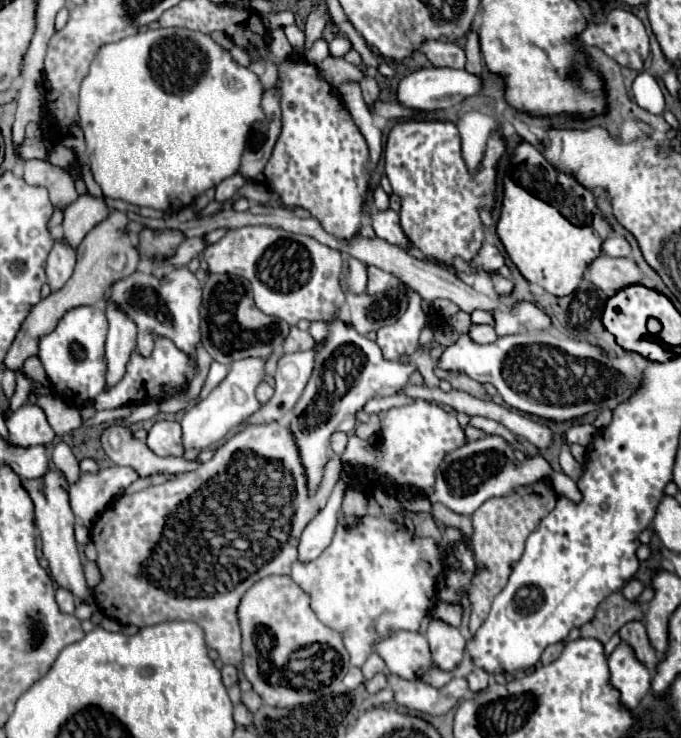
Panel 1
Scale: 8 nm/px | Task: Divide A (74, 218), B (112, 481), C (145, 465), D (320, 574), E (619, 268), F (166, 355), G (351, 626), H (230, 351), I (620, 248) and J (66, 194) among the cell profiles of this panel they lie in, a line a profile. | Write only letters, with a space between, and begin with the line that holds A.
A
B
C
D G
E
F
H
I
J

